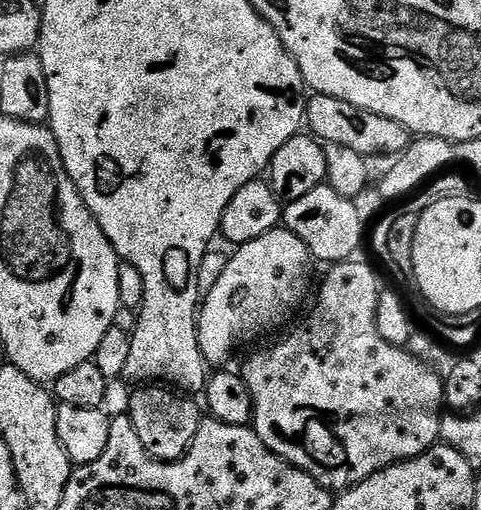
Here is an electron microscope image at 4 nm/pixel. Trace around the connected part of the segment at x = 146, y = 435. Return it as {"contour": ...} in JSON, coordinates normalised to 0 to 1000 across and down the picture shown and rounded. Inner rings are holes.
{"contour":[[[283,761],[274,782],[266,788],[264,818],[274,824],[274,837],[295,863],[295,878],[326,906],[372,906],[391,890],[391,880],[403,871],[420,825],[416,804],[397,788],[397,778],[333,761]],[[383,778],[383,780],[372,780]]]}

